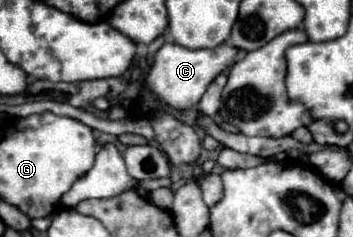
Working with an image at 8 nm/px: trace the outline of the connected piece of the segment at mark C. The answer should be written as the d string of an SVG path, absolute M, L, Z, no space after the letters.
M165 42L159 52L155 54L155 62L149 70L149 76L147 76L147 84L149 88L159 96L159 100L163 104L169 104L171 108L193 108L203 92L207 90L207 86L223 72L223 70L229 70L233 64L235 64L235 58L237 58L237 48L223 42L219 44L217 48L211 48L211 50L189 50L189 48L183 48L175 42Z

